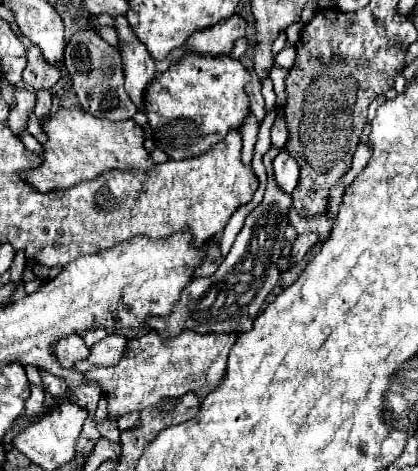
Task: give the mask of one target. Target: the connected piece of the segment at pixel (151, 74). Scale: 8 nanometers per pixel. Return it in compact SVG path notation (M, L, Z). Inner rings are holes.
M117 17L115 29L119 31L121 39L119 51L123 55L123 65L125 65L125 91L129 93L137 109L143 111L145 89L155 79L155 61L151 59L143 43L135 37L125 17Z

